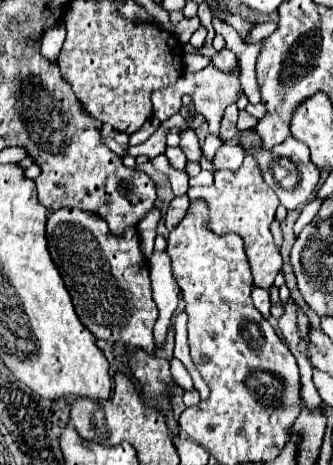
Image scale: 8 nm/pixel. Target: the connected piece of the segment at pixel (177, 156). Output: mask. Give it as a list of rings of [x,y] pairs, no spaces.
[[[170,147],[170,149],[166,149],[164,155],[168,157],[170,167],[174,167],[174,169],[182,169],[182,165],[186,165],[186,155],[184,155],[182,149],[178,149],[178,147]]]

